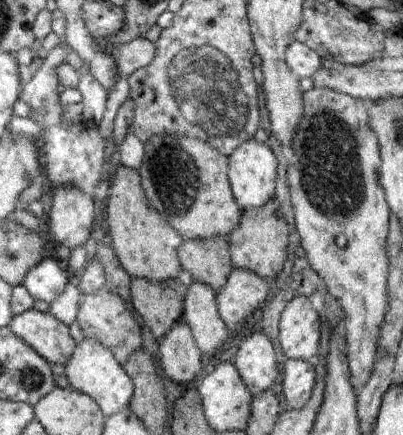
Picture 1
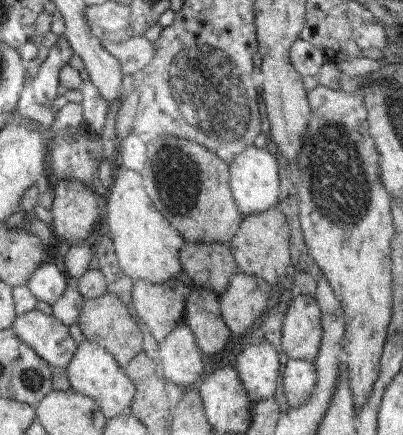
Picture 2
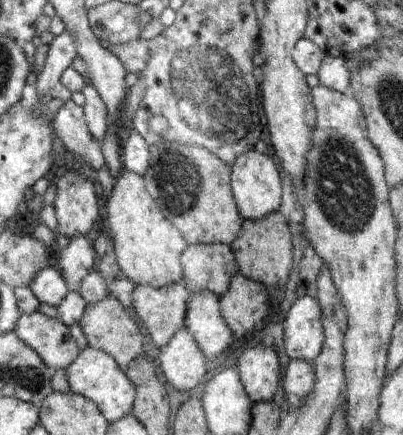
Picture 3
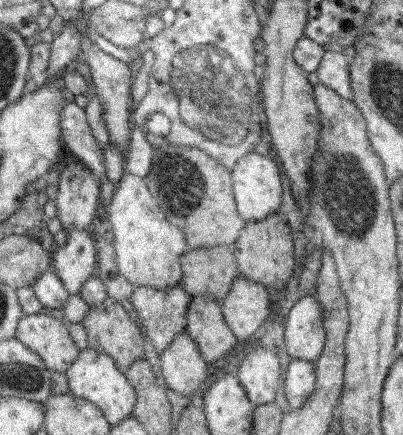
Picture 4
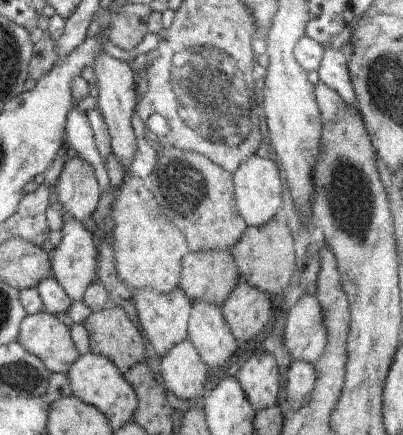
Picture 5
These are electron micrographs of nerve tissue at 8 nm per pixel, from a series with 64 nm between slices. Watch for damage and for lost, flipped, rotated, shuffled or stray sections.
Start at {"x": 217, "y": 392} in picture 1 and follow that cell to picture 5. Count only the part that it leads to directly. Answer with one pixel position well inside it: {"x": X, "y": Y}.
{"x": 231, "y": 418}

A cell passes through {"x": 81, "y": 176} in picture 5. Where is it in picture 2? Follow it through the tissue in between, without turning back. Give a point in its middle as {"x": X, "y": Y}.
{"x": 76, "y": 212}

